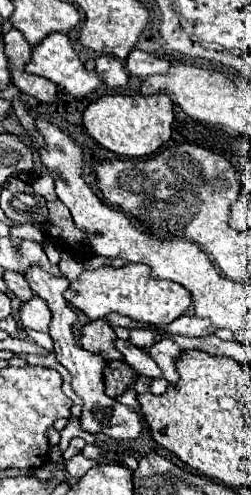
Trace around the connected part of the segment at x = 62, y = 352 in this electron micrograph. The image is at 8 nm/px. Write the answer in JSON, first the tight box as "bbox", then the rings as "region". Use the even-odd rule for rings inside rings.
{"bbox":[27,267,141,441],"region":[[[33,267],[33,271],[29,271],[29,275],[27,275],[27,281],[29,281],[31,289],[35,291],[35,295],[43,297],[47,301],[49,309],[53,311],[53,321],[49,325],[49,333],[55,341],[57,361],[73,373],[73,389],[79,397],[83,397],[81,427],[89,433],[105,433],[113,439],[125,439],[125,441],[135,439],[141,433],[139,415],[131,407],[127,407],[127,405],[119,403],[117,399],[105,395],[105,379],[101,379],[101,371],[105,369],[105,359],[101,355],[89,355],[89,351],[81,349],[81,345],[77,343],[77,337],[71,331],[73,323],[77,321],[77,313],[69,307],[69,303],[63,297],[65,289],[69,287],[69,279],[63,277],[63,275],[59,275],[59,277],[49,275],[47,271],[41,271],[39,267]]]}

